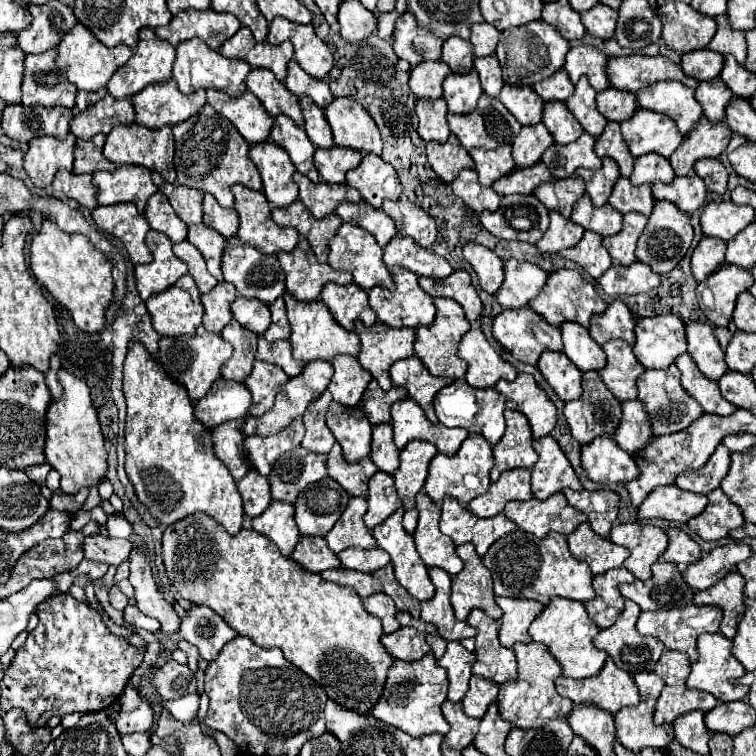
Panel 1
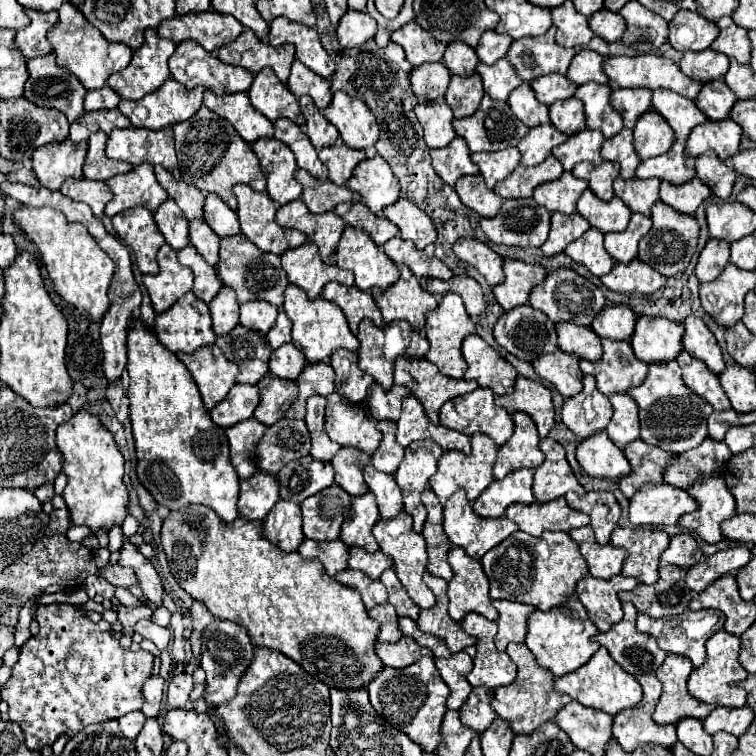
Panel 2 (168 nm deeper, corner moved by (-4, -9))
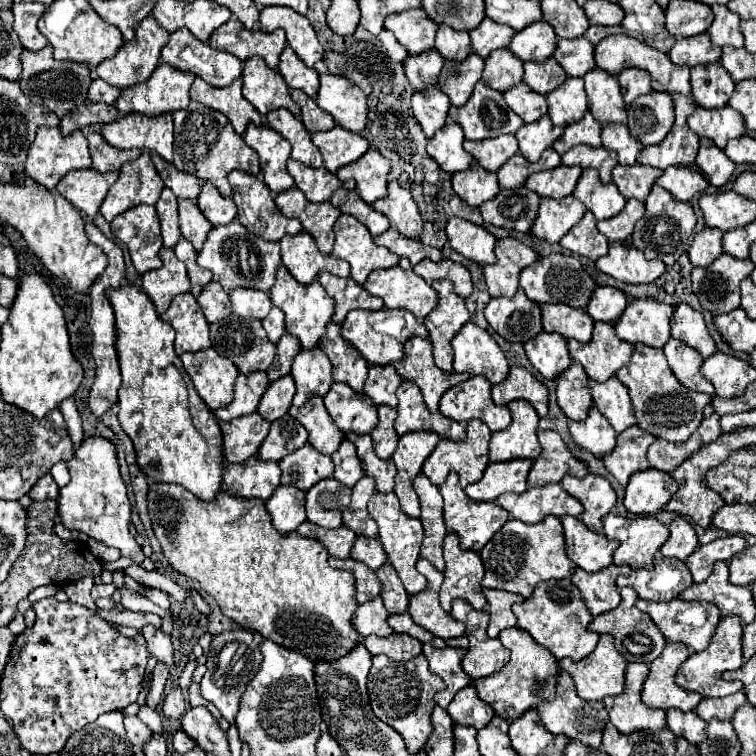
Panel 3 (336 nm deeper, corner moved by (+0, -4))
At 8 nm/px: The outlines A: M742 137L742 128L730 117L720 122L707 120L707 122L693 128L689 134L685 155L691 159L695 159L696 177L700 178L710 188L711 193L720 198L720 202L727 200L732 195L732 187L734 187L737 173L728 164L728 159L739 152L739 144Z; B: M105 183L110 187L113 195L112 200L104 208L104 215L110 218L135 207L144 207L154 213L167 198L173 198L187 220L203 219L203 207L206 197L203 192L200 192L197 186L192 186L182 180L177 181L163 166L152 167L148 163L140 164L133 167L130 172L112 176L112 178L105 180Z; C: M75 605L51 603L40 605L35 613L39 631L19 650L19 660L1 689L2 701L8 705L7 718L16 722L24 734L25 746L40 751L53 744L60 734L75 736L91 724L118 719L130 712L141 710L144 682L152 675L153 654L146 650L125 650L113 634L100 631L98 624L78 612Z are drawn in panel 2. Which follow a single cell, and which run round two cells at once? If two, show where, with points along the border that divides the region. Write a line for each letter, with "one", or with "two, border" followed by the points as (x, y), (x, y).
A: two, border (695, 159), (706, 151), (712, 150), (720, 159), (727, 162)
B: two, border (154, 167), (155, 178), (169, 197)
C: one

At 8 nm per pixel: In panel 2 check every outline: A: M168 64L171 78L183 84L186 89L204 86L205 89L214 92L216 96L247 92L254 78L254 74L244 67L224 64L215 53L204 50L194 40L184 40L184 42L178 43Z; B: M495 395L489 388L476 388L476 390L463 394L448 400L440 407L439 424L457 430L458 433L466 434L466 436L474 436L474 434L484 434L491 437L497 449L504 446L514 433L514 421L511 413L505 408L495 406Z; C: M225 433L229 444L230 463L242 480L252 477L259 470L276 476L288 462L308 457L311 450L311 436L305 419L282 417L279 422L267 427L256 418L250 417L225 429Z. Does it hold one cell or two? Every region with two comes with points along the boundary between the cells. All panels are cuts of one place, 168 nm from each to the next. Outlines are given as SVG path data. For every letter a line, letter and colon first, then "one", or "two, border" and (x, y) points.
A: one
B: one
C: two, border (267, 427), (254, 448), (256, 465), (259, 469)

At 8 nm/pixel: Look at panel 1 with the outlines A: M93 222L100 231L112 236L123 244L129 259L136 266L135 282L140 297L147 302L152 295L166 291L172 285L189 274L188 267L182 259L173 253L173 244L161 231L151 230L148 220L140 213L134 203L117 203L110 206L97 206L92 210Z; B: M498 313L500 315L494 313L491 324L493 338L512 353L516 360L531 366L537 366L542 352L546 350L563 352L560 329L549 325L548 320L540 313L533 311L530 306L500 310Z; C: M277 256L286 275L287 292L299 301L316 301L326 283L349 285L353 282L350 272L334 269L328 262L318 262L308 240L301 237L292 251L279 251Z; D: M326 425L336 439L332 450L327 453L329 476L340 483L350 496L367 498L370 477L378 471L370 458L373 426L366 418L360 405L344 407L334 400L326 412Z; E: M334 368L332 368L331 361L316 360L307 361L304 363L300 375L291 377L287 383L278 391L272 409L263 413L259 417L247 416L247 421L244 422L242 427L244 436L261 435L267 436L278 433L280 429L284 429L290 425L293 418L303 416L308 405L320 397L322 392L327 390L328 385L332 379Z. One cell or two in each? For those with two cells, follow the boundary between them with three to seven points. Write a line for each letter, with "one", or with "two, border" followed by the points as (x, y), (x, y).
A: two, border (151, 230), (145, 236), (145, 245), (150, 251), (152, 259), (149, 262), (136, 266)
B: one
C: one
D: two, border (336, 441), (342, 450), (342, 454), (349, 461), (369, 456)
E: one

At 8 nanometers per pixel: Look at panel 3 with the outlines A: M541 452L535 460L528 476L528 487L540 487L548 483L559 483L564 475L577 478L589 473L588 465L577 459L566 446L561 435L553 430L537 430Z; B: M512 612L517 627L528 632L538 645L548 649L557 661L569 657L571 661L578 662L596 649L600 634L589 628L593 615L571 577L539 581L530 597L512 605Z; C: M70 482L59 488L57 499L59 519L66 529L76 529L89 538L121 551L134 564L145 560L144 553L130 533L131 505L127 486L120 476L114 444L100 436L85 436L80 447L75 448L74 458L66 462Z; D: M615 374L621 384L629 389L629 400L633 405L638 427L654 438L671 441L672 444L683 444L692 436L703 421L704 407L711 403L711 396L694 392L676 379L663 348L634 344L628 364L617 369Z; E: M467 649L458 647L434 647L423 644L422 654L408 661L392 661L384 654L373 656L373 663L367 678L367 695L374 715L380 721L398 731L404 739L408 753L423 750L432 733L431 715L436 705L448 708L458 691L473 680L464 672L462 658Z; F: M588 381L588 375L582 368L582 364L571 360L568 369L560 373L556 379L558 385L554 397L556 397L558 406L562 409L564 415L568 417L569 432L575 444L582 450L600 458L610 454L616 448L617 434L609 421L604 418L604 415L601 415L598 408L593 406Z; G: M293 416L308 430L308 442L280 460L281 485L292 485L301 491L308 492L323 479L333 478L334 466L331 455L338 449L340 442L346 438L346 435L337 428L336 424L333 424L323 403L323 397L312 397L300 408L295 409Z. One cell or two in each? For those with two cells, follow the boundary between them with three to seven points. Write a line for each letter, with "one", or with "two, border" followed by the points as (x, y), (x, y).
A: one
B: one
C: one
D: one
E: two, border (422, 653), (427, 661), (427, 668), (445, 684), (433, 697), (436, 704)
F: two, border (592, 405), (588, 409), (586, 416), (581, 420), (569, 420)
G: two, border (308, 442), (319, 450), (330, 456)

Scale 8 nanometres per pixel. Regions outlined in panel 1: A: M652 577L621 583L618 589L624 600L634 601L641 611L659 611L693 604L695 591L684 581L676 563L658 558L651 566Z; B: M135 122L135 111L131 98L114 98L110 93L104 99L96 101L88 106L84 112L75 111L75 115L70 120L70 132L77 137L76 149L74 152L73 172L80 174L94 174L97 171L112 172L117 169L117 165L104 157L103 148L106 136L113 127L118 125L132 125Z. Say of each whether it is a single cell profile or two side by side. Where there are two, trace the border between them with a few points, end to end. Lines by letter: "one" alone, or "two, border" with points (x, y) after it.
A: one
B: two, border (105, 136), (101, 132), (97, 132), (86, 139), (77, 139)

